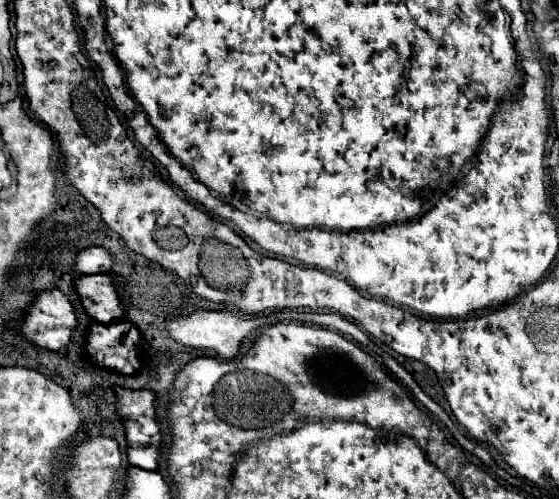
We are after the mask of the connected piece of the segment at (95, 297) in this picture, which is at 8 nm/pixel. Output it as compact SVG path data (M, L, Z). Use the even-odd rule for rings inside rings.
M93 274L83 276L75 282L85 312L101 324L111 324L115 320L127 318L127 312L121 304L121 298L115 288L115 276L111 274Z

